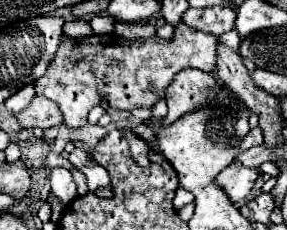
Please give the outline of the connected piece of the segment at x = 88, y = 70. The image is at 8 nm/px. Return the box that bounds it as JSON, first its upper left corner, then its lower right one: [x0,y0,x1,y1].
[34,21,218,127]

